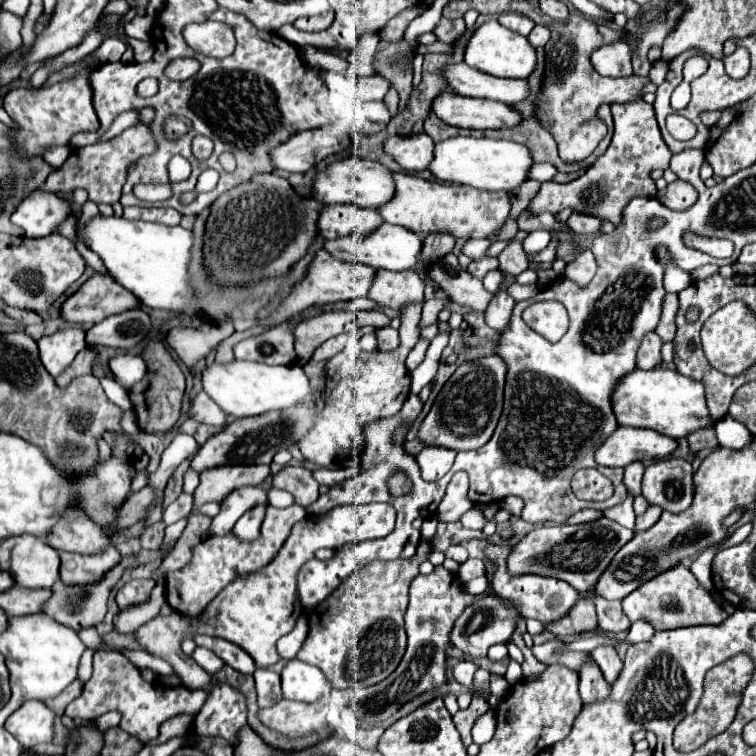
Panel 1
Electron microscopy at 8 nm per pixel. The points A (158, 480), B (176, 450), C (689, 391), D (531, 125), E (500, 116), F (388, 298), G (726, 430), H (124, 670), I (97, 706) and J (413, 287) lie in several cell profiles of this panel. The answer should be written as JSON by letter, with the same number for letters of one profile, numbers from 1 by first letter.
{"A":1,"B":1,"C":2,"D":3,"E":4,"F":5,"G":6,"H":7,"I":7,"J":5}

